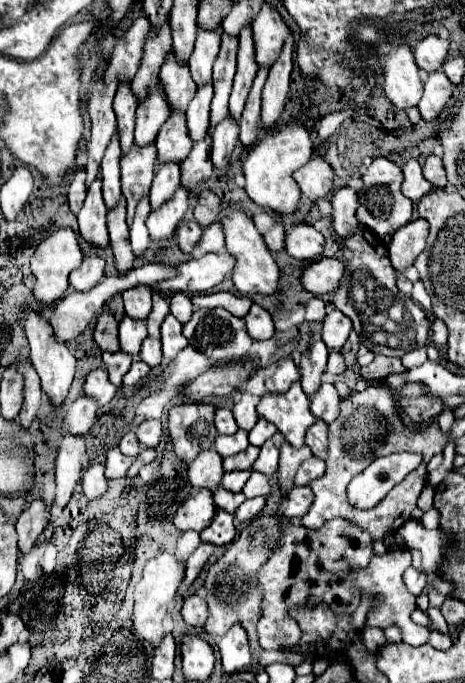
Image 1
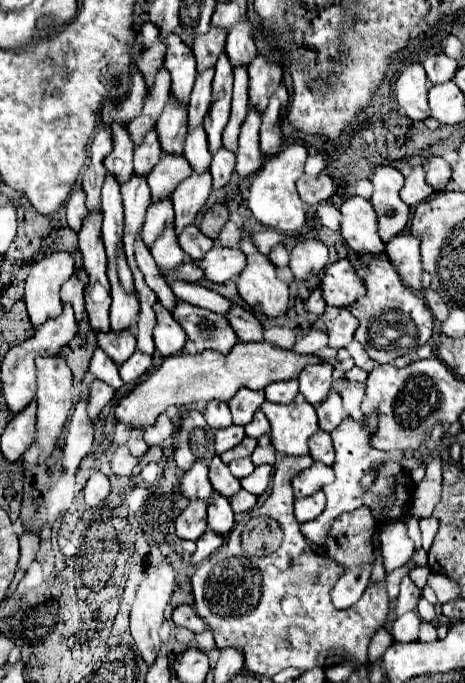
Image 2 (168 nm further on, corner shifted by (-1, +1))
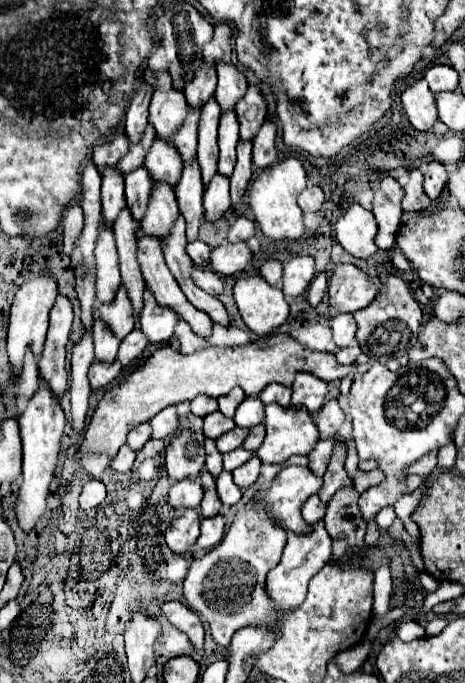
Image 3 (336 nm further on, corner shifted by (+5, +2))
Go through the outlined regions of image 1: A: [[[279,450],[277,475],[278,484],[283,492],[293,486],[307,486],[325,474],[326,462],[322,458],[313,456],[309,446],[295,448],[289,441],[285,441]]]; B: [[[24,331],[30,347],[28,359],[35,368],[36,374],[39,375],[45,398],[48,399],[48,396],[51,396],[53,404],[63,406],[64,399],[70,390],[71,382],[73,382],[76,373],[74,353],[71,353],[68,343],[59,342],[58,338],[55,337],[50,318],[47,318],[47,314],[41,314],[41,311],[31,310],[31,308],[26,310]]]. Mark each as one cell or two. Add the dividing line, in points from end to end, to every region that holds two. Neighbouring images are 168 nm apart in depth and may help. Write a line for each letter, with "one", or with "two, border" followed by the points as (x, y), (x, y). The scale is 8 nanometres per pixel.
A: two, border (312, 456), (304, 460), (295, 470), (293, 477), (294, 485)
B: one

